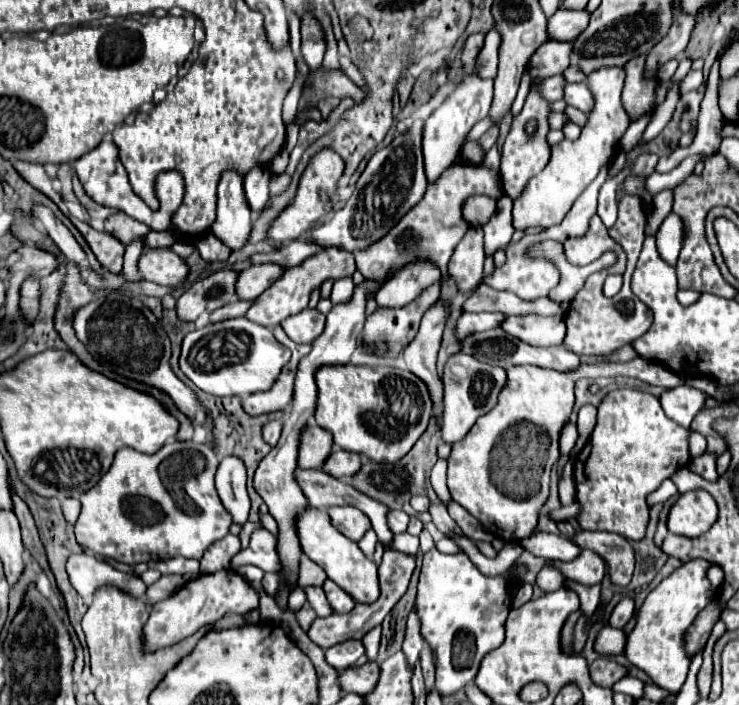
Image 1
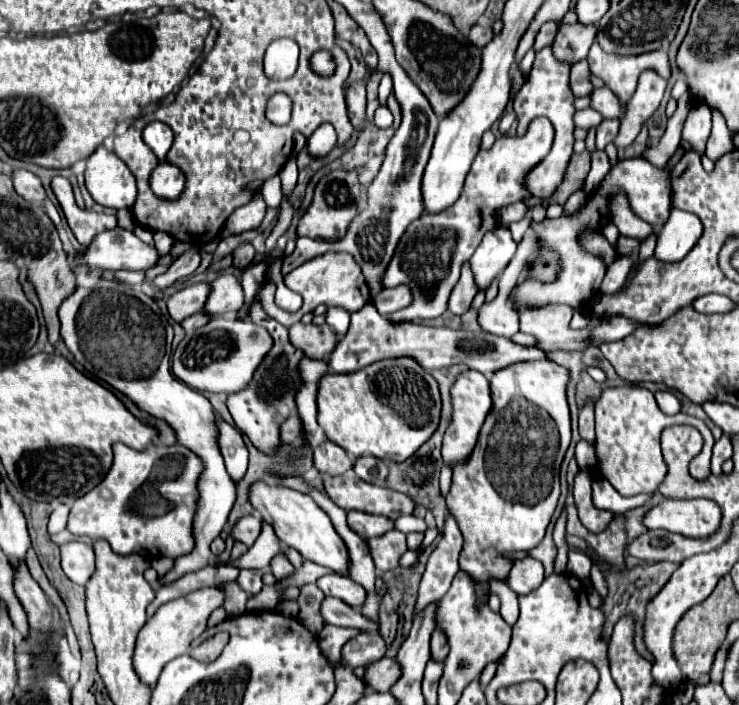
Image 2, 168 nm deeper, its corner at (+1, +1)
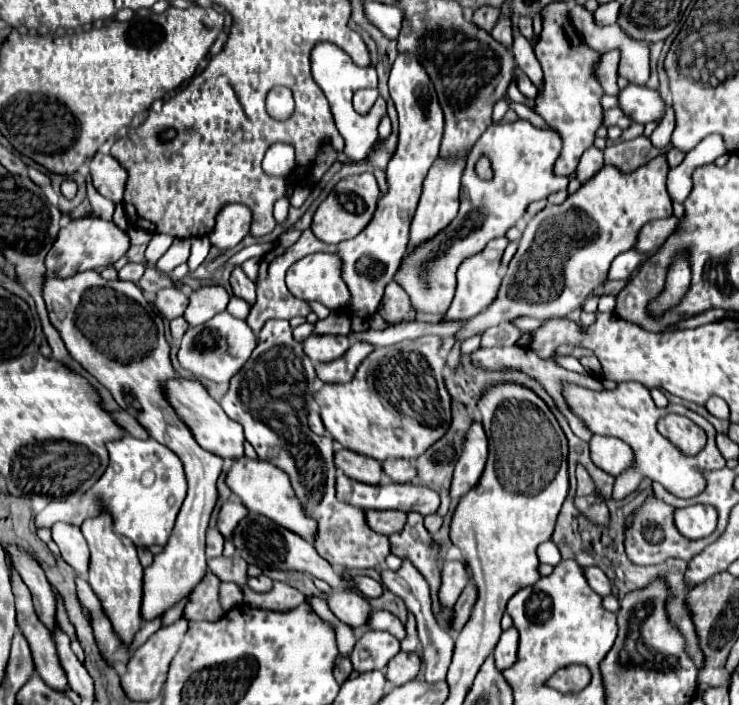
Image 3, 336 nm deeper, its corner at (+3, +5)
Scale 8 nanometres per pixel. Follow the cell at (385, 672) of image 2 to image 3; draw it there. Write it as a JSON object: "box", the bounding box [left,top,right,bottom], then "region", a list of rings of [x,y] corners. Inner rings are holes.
{"box":[385,652,421,686],"region":[[[399,652],[389,664],[387,664],[387,672],[385,678],[391,686],[401,686],[409,680],[413,680],[417,676],[421,668],[421,658],[417,654],[411,652]]]}

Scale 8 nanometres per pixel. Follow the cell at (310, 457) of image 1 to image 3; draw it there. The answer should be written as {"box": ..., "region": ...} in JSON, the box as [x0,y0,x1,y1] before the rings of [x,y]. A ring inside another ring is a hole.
{"box":[335,448,381,484],"region":[[[347,448],[335,452],[335,466],[343,470],[349,478],[365,482],[365,484],[379,484],[381,482],[381,462],[351,452]]]}

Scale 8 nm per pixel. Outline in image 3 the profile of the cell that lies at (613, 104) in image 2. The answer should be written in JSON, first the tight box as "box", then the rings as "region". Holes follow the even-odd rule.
{"box":[617,84,665,124],"region":[[[629,84],[623,90],[619,90],[617,98],[619,98],[619,108],[633,122],[647,124],[647,122],[663,118],[665,102],[661,100],[661,96],[655,90],[647,86]]]}

